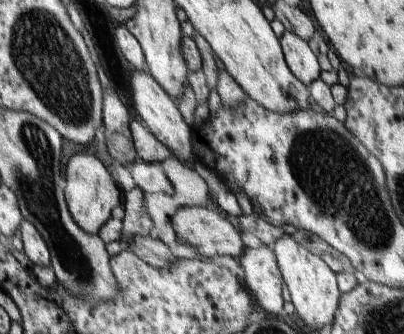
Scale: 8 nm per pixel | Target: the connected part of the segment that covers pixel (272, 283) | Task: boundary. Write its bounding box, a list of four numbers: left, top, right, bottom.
[240,245,282,316]

